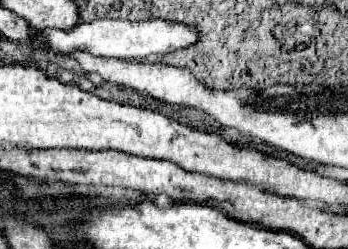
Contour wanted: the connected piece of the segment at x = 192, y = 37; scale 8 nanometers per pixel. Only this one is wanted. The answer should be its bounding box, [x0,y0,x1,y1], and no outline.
[36,18,200,58]

